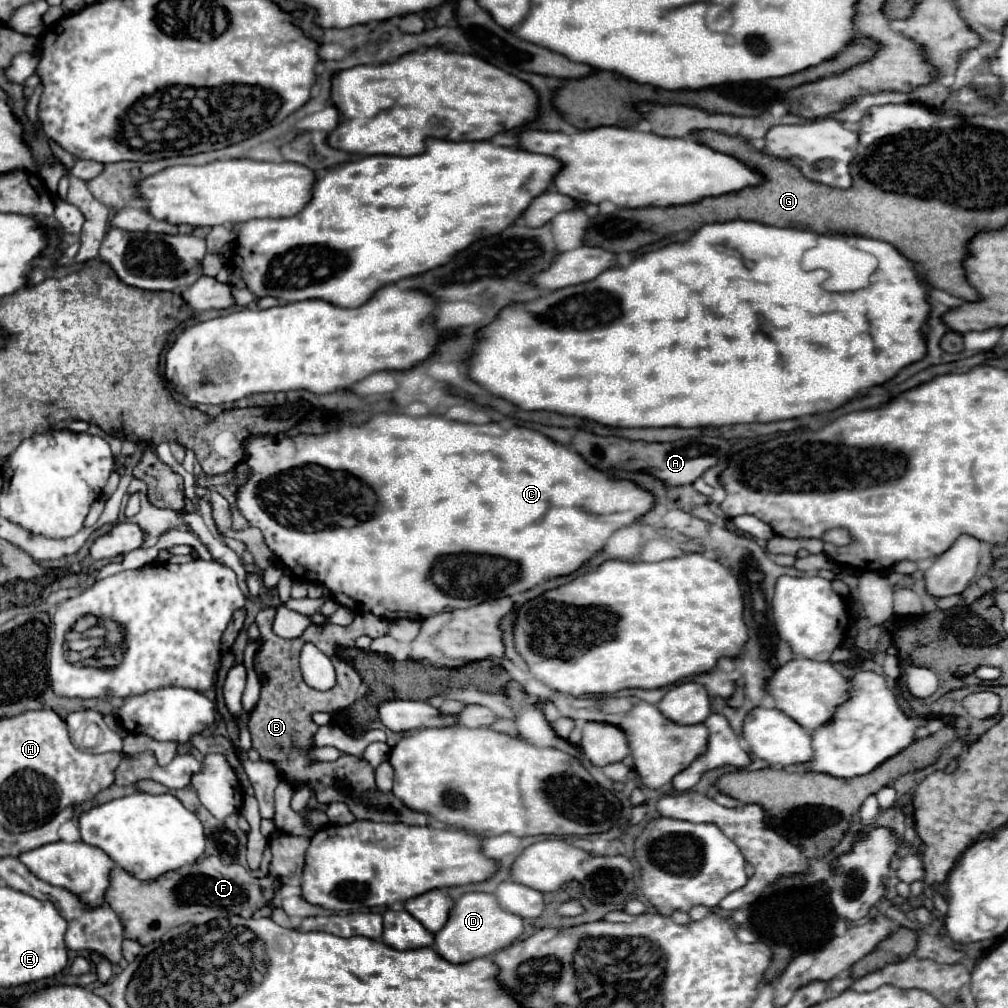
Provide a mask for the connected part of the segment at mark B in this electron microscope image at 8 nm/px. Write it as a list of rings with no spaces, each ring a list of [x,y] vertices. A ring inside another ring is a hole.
[[[276,607],[260,609],[260,613],[256,615],[256,623],[260,627],[260,635],[264,639],[264,645],[254,655],[254,669],[256,669],[258,677],[266,675],[268,681],[262,683],[260,701],[252,709],[250,721],[248,721],[254,749],[260,753],[262,759],[274,761],[280,767],[282,775],[288,781],[292,781],[296,787],[310,785],[316,791],[318,801],[322,801],[322,803],[328,803],[328,787],[338,787],[338,801],[346,801],[358,819],[432,827],[436,821],[430,815],[412,811],[406,805],[402,805],[394,797],[394,793],[380,793],[376,789],[374,769],[368,765],[368,761],[364,761],[364,759],[358,761],[352,755],[344,755],[334,763],[308,761],[308,751],[312,749],[314,731],[318,729],[312,723],[310,713],[314,713],[314,711],[324,711],[324,713],[330,711],[332,713],[336,709],[342,709],[344,703],[354,703],[358,697],[362,697],[366,693],[366,685],[350,663],[344,663],[338,657],[332,657],[334,667],[336,667],[336,675],[338,675],[336,685],[328,691],[316,691],[316,689],[308,687],[302,681],[302,673],[298,667],[300,649],[306,643],[306,639],[304,637],[296,637],[296,639],[276,637],[276,633],[272,631],[274,615],[276,615]],[[346,789],[348,789],[348,795],[346,795]]]

